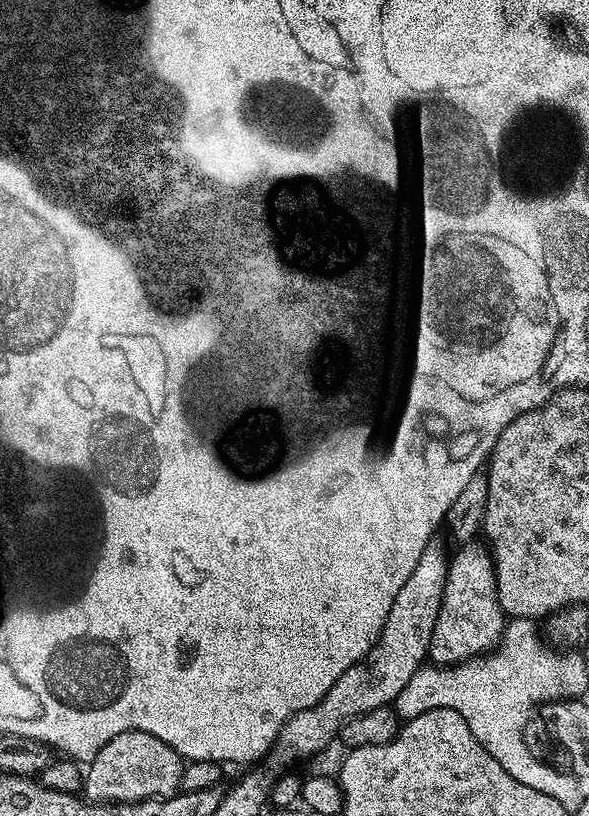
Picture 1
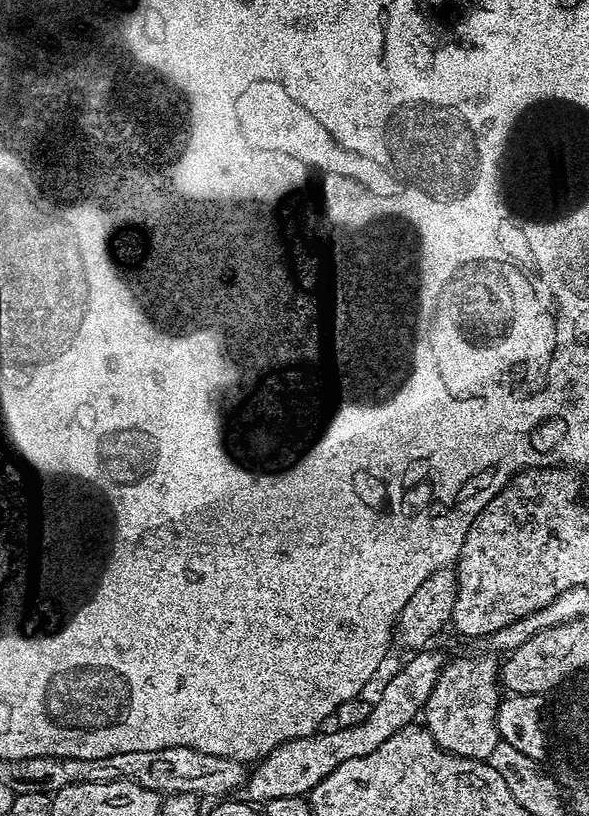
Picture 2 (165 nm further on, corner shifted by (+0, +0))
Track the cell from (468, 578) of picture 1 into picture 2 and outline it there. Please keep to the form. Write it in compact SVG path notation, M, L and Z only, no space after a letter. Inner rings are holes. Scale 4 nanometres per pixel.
M487 655L449 659L440 671L438 682L422 713L423 723L434 742L438 742L447 752L471 760L488 760L502 743L496 725L496 711L500 709L502 699L502 688L498 683L498 660L495 655Z

